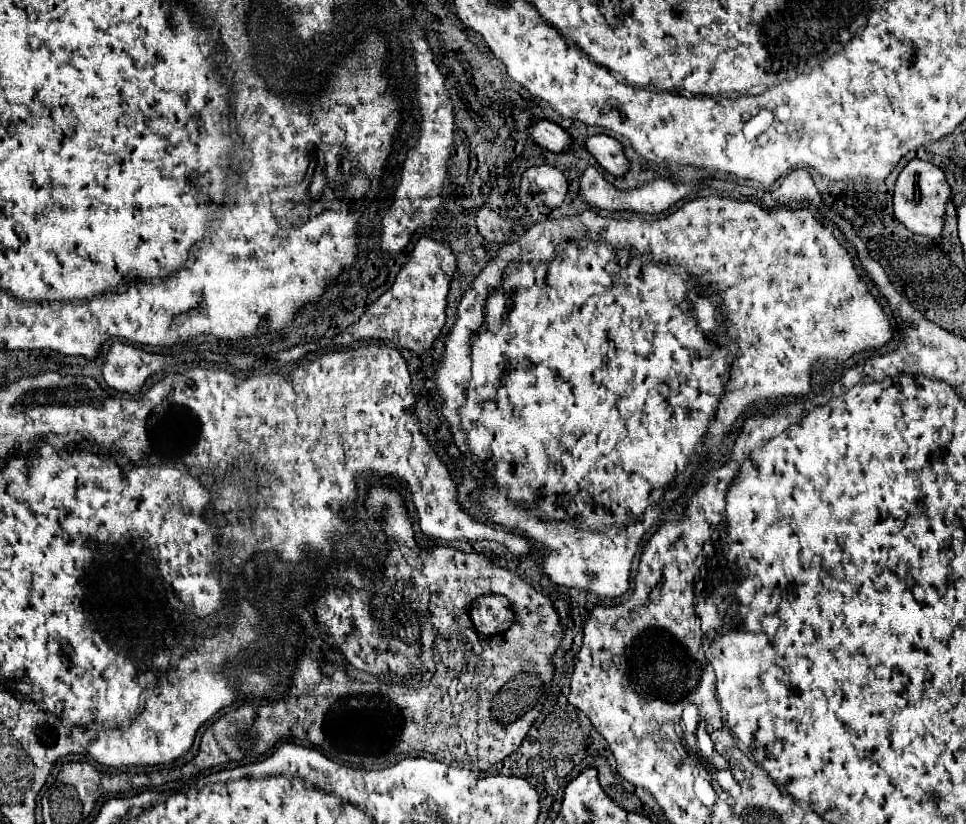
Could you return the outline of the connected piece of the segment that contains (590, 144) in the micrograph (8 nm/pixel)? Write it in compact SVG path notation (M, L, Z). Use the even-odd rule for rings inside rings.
M592 135L592 137L586 137L584 141L584 147L588 149L588 153L612 175L624 175L628 171L628 161L624 157L624 151L622 151L622 145L608 137L608 135Z

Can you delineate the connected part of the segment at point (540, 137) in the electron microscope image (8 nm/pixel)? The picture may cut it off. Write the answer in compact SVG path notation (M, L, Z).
M546 119L534 121L530 127L530 135L540 147L546 147L548 151L554 151L554 153L570 147L570 135L562 131L560 125Z

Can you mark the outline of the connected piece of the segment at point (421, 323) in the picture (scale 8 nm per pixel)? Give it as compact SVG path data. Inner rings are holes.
M422 237L416 243L408 263L396 275L396 281L390 287L390 291L380 295L354 323L354 341L380 339L394 347L412 349L418 353L426 351L432 345L432 341L440 335L446 323L444 317L446 295L454 271L456 271L456 257L448 249L448 245Z

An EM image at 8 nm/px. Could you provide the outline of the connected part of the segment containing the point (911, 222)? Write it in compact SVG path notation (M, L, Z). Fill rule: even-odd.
M912 159L902 169L902 173L896 181L896 187L894 187L894 215L912 233L934 239L934 237L940 237L940 233L942 233L948 197L950 197L950 185L946 183L942 169L928 161ZM916 189L918 189L918 193L916 193Z

